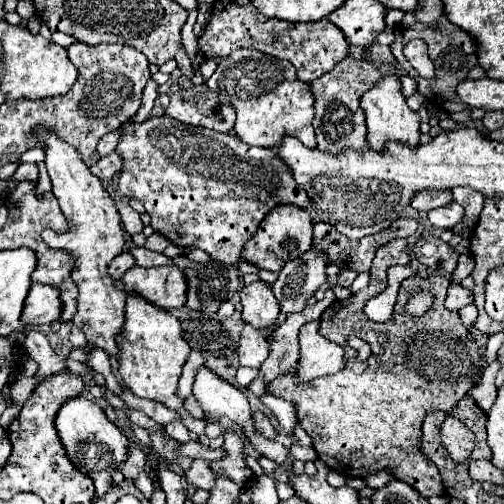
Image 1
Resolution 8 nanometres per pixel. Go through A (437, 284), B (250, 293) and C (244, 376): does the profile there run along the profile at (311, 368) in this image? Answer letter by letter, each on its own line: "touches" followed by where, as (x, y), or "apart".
A: touches (316, 377)
B: apart
C: apart

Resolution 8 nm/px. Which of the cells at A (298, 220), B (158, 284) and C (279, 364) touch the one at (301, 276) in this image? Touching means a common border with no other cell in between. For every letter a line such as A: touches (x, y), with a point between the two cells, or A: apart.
A: touches (294, 259)
B: apart
C: touches (297, 312)

